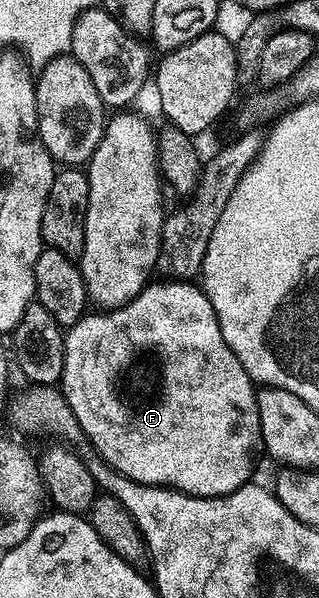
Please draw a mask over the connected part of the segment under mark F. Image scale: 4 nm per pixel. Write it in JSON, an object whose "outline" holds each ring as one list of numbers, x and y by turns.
{"outline":[[192,281,149,282,143,291,122,307,105,310,100,315,85,314,74,326,67,328,64,337,64,377,62,390,64,400,70,405,78,425,84,431,85,440,109,463,119,475,133,479,135,483,147,483,149,487,167,487,173,491,182,491,186,495,200,495,204,499,214,499,228,495,244,486,253,478,256,458,262,455,262,425,258,417,257,388,252,379,242,369,242,361,234,357,230,345,222,337,218,317,204,296,203,290]]}

